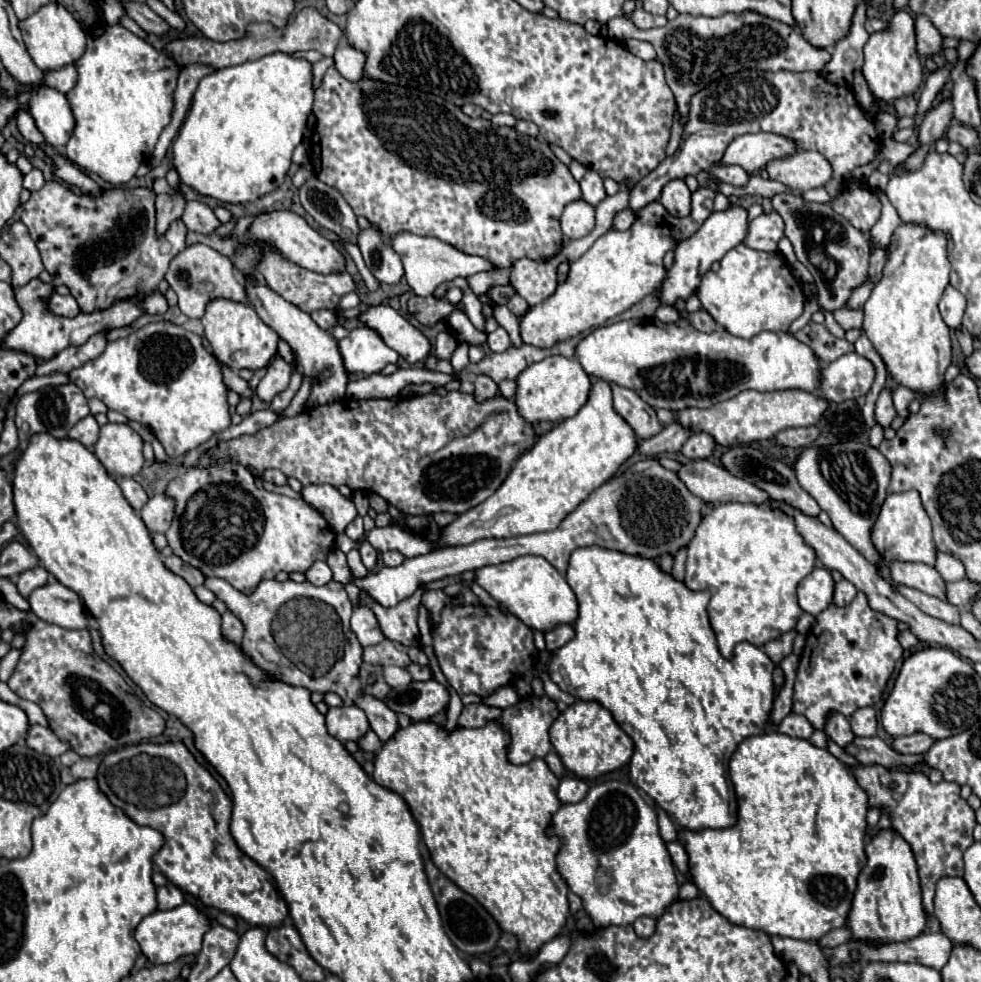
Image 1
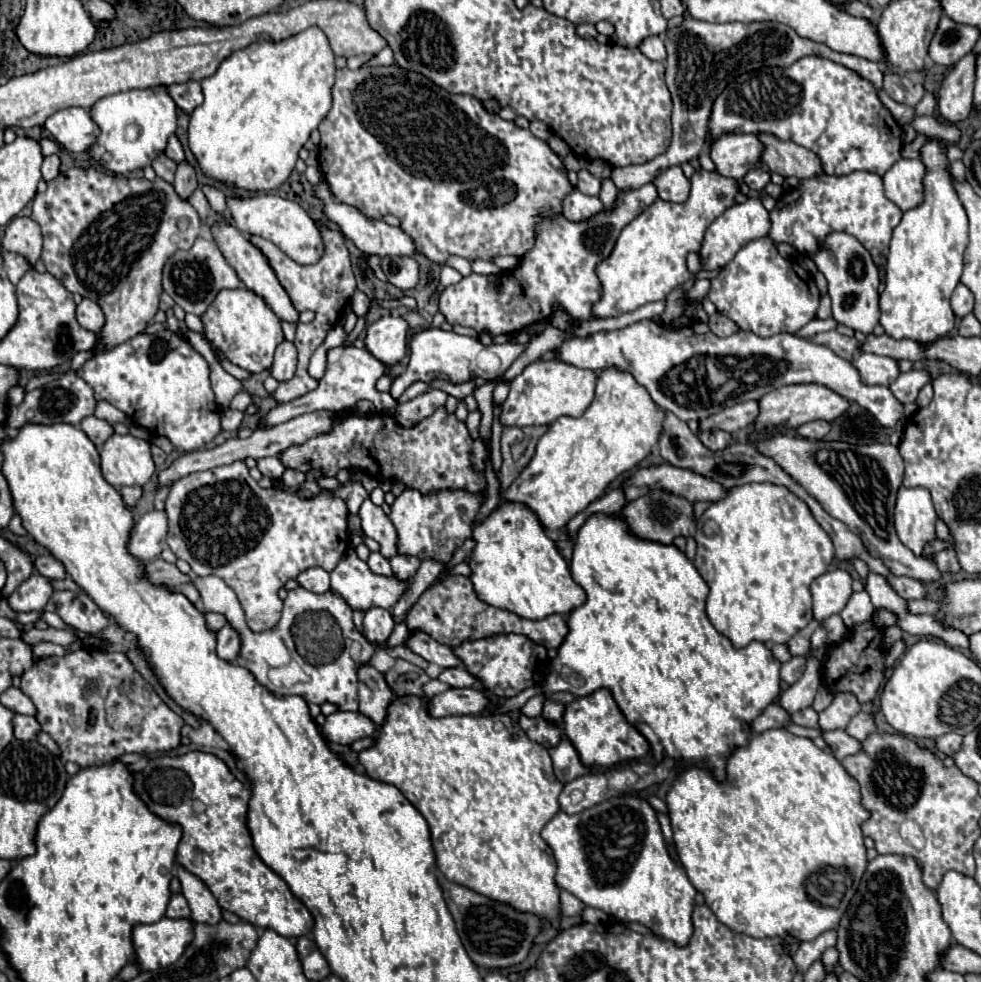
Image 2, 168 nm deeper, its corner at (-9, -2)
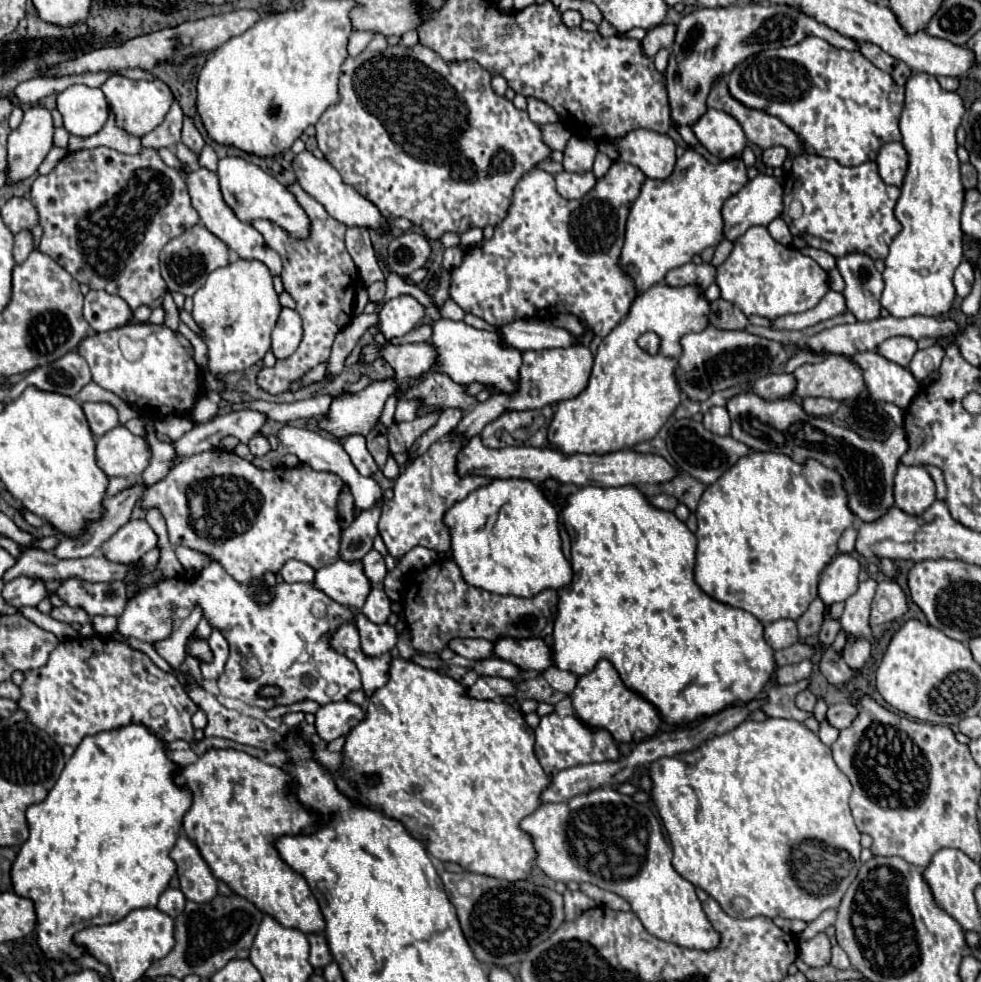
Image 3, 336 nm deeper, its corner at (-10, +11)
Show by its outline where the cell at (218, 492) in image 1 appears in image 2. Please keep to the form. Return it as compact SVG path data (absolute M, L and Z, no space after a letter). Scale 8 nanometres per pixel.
M242 461L180 479L170 487L164 501L164 511L168 515L166 543L172 553L186 561L196 575L216 575L228 587L232 587L252 631L266 631L278 623L282 613L282 599L278 597L278 591L288 579L294 579L298 573L310 567L322 567L330 573L350 545L346 525L348 509L344 499L336 497L332 491L320 491L316 497L304 499L280 487L264 489L250 477L248 467Z

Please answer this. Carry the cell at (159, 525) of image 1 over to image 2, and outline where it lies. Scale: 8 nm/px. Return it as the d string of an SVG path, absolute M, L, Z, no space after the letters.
M150 511L138 519L130 531L128 551L138 561L156 559L166 547L168 519L164 511Z

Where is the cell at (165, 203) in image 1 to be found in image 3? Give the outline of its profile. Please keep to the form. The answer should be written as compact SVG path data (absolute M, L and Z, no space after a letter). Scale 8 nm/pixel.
M185 116L185 122L183 122L183 136L181 136L181 142L187 144L189 150L193 150L195 154L201 154L201 148L205 146L201 134L197 132L197 128L193 126L193 120Z

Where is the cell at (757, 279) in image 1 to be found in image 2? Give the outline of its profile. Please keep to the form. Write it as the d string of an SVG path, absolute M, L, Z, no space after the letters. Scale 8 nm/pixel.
M762 237L746 243L736 257L720 269L712 279L708 299L740 329L760 337L772 337L778 333L796 333L810 323L816 315L820 293L810 273L797 262L782 257L770 237Z

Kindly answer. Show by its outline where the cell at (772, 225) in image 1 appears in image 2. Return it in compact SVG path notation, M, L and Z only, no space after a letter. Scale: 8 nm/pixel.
M866 171L850 175L816 175L800 181L798 187L784 193L776 207L770 211L772 229L770 239L774 243L788 243L798 253L812 257L822 249L824 239L834 231L854 235L872 255L876 267L886 265L886 247L890 243L894 227L902 219L902 211L884 195L882 177Z

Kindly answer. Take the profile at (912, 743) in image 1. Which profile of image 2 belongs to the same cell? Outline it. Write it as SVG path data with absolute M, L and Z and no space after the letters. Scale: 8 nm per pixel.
M946 733L946 735L936 739L936 745L938 745L938 749L944 755L952 755L954 751L958 751L958 747L962 747L962 735L958 735L958 733Z

